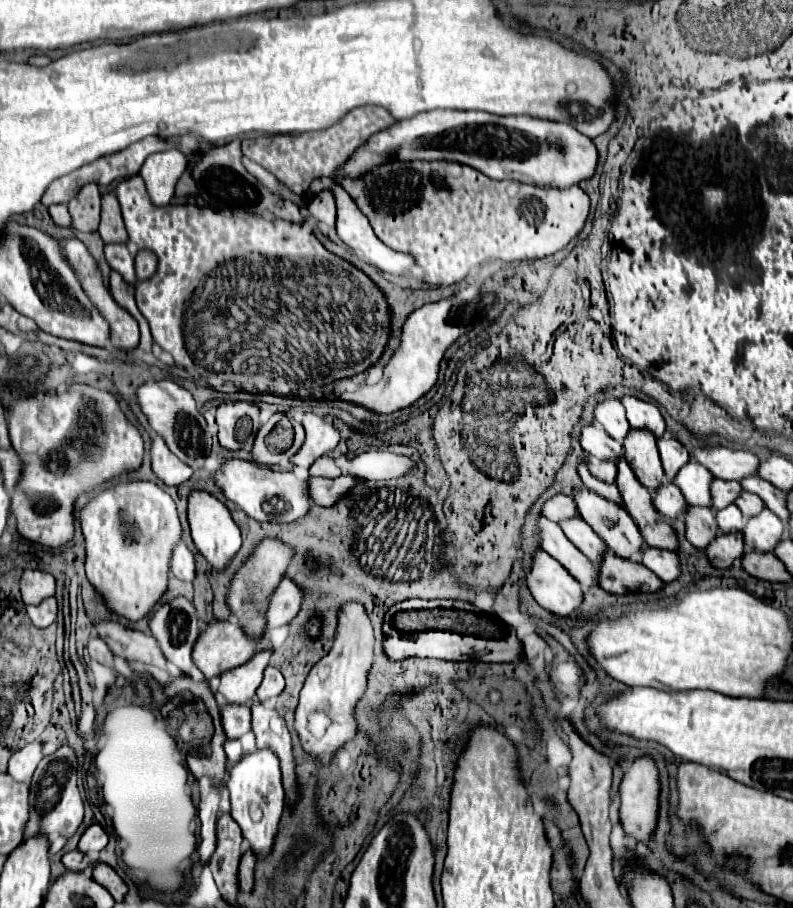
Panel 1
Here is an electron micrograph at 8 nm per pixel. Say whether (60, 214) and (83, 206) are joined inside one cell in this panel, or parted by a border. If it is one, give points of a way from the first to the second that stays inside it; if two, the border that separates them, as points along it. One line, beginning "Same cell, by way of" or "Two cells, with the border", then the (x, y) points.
Two cells, with the border (68, 205), (69, 212), (72, 216), (71, 229)

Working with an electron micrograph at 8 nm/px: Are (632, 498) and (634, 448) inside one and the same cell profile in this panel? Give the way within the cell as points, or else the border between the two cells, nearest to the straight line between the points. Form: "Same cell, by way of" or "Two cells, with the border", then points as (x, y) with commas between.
Two cells, with the border (624, 457), (629, 463), (631, 470), (635, 473), (636, 479), (645, 488), (653, 492)

